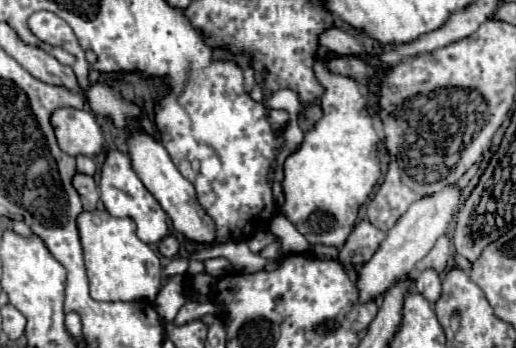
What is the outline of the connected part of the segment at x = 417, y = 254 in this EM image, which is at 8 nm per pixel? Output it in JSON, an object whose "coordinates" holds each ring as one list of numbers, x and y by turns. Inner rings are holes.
{"coordinates":[[447,185,445,189,441,189,439,193,433,193,429,197,423,197,419,201,415,201,407,213,395,223,393,229,387,231,385,241,379,245,377,253,361,267,359,271,359,279,357,279,357,287,359,287,359,299,361,301,369,301,375,299,377,295,383,295,389,287,395,285,395,281,399,281,401,277,409,275,415,267,417,261,421,261,431,247,435,245,435,241,447,231,447,227,453,223,455,213,461,209,463,199,461,199,461,189,455,185]]}

